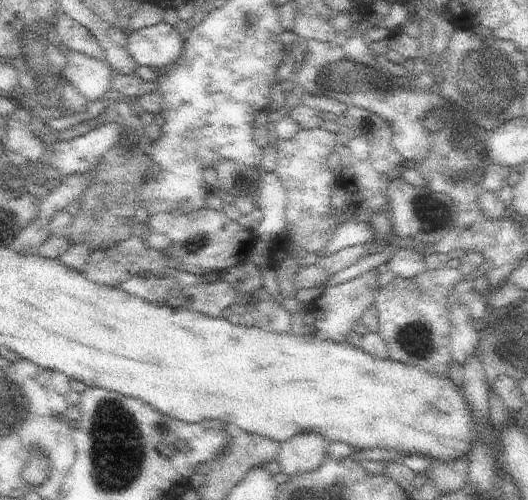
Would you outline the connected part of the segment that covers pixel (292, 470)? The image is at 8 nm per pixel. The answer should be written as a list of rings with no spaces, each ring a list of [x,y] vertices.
[[[301,431],[291,435],[285,443],[281,443],[277,463],[281,467],[281,473],[285,475],[297,475],[297,473],[311,473],[319,469],[327,453],[329,443],[319,433],[313,431]]]

